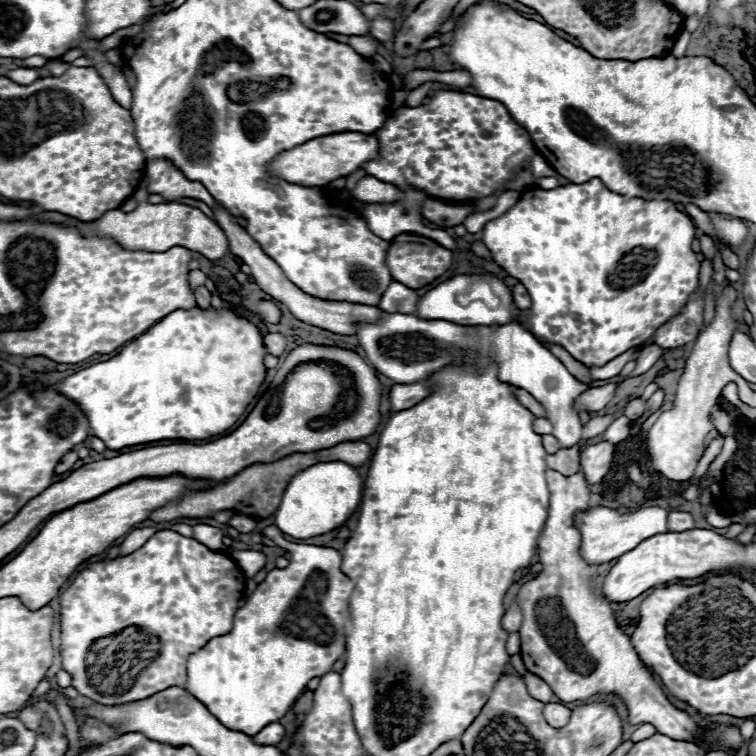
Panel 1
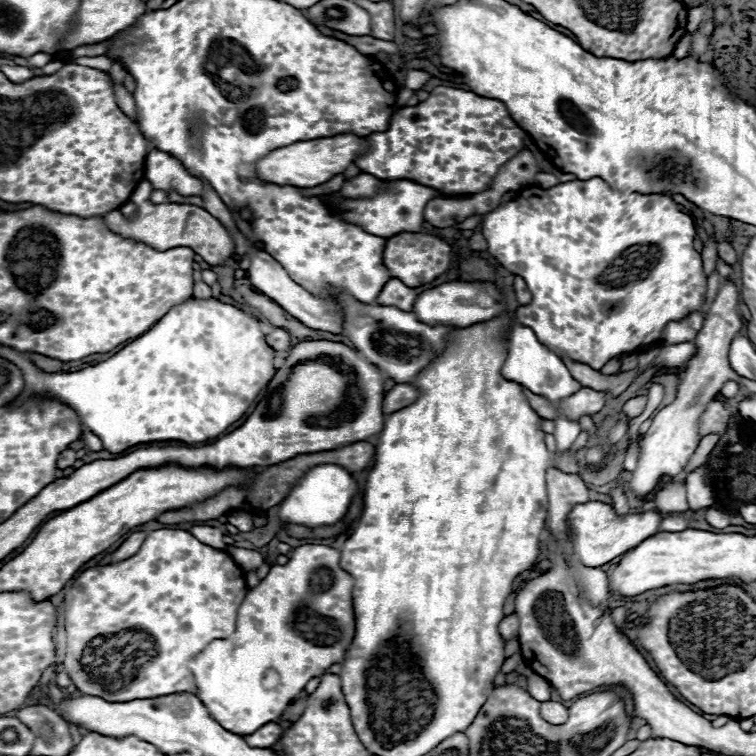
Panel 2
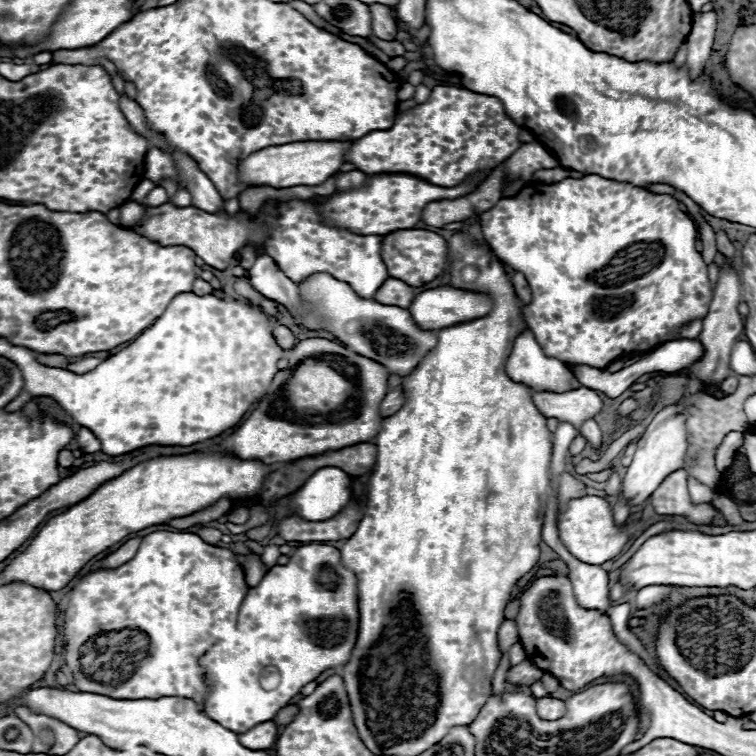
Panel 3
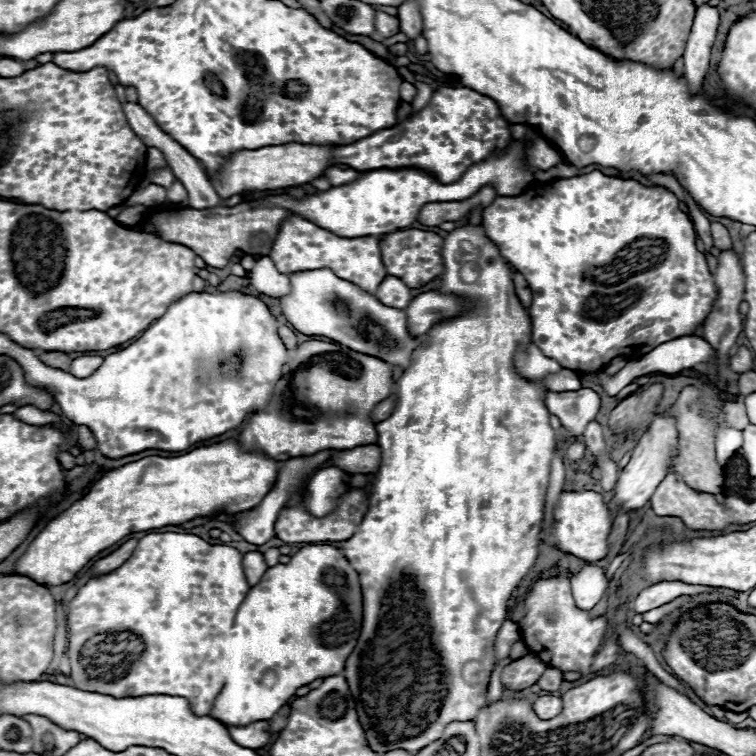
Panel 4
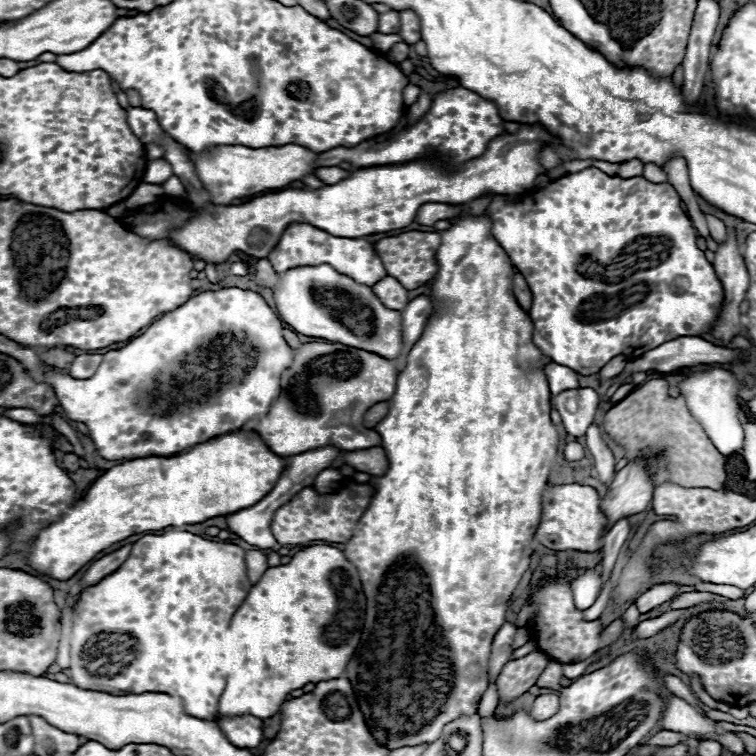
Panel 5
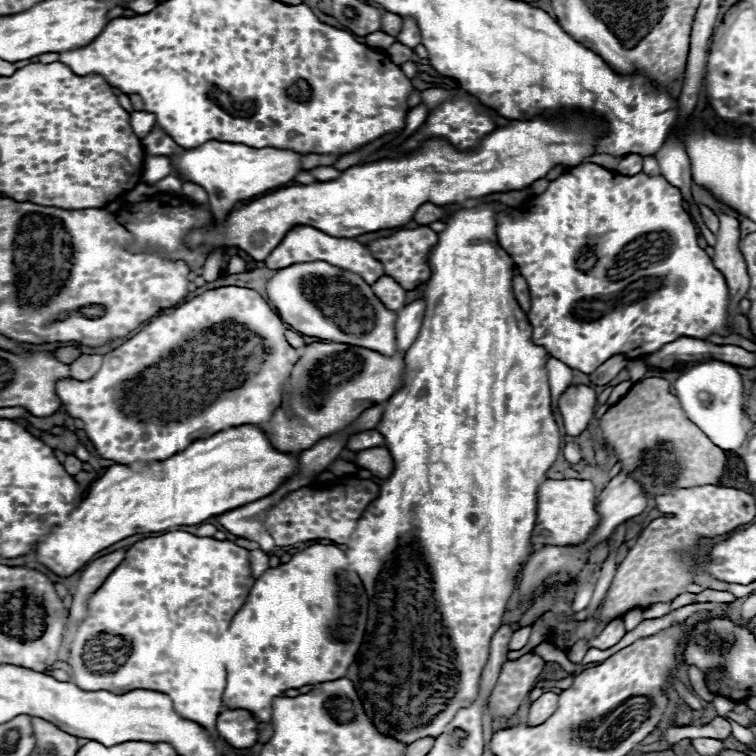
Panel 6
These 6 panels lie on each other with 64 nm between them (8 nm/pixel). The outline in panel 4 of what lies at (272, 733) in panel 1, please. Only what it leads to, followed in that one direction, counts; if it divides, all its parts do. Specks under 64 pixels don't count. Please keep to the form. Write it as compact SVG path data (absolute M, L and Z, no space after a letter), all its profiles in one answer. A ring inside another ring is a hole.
M260 720L260 722L250 722L246 726L226 726L232 740L244 748L262 748L264 744L268 744L270 740L270 732L268 732L268 722Z

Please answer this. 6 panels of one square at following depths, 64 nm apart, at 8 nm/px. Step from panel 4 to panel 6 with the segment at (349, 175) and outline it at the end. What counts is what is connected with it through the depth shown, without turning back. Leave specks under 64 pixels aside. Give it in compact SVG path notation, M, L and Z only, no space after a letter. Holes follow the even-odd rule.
M318 166L318 168L312 168L310 174L318 180L318 182L326 182L326 180L336 180L340 176L340 172L332 166Z

